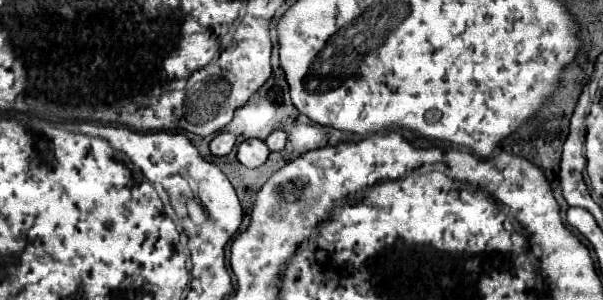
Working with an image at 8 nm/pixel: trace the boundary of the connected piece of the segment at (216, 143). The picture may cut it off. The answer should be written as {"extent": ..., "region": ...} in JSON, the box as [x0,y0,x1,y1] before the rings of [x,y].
{"extent":[209,132,235,156],"region":[[[219,132],[209,144],[213,156],[225,156],[233,150],[233,146],[235,146],[235,136],[229,132]]]}

